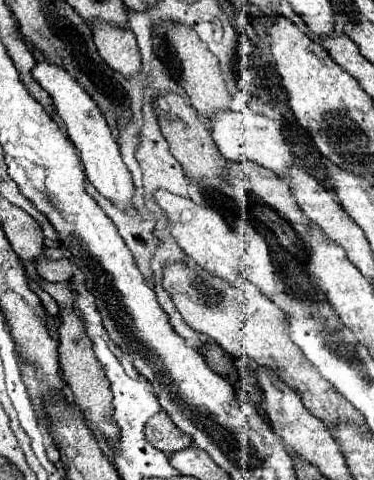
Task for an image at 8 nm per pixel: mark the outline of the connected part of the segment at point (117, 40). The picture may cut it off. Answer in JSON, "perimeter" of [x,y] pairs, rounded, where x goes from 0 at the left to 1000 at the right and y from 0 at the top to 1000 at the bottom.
{"perimeter":[[[251,50],[251,92],[267,117],[332,163],[364,163],[380,146],[380,117],[369,108],[364,75],[337,58],[305,58],[289,50]]]}

